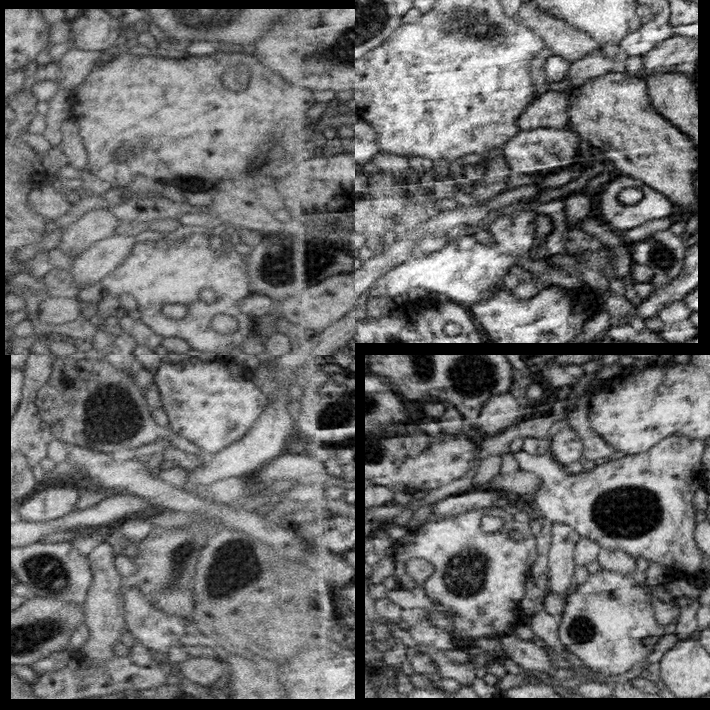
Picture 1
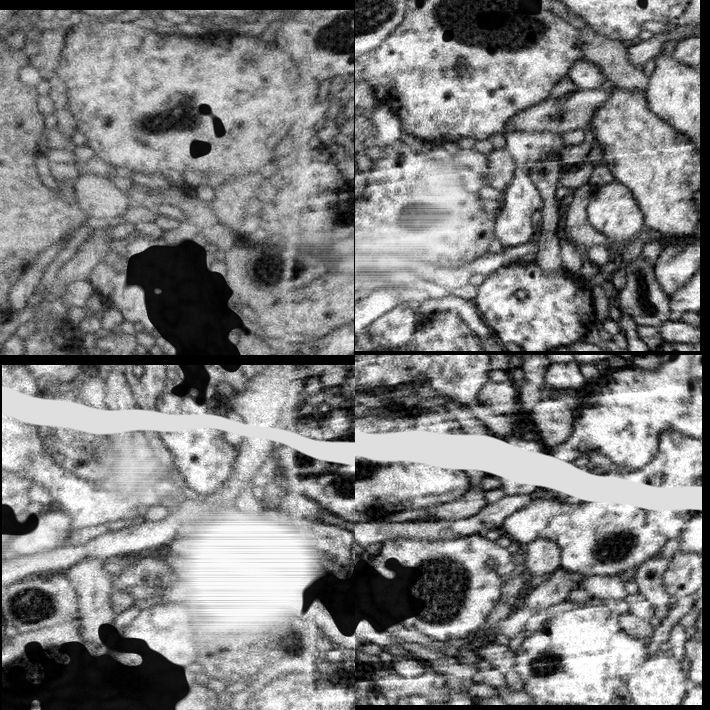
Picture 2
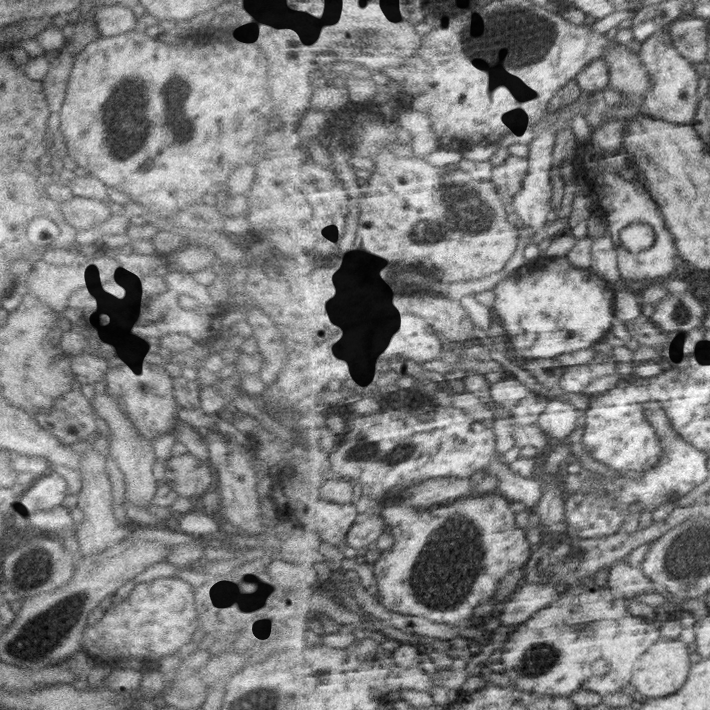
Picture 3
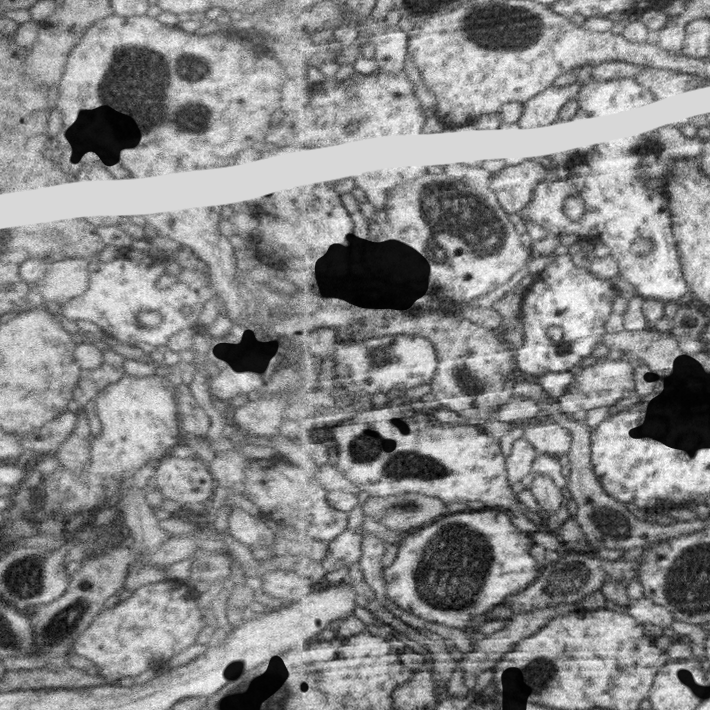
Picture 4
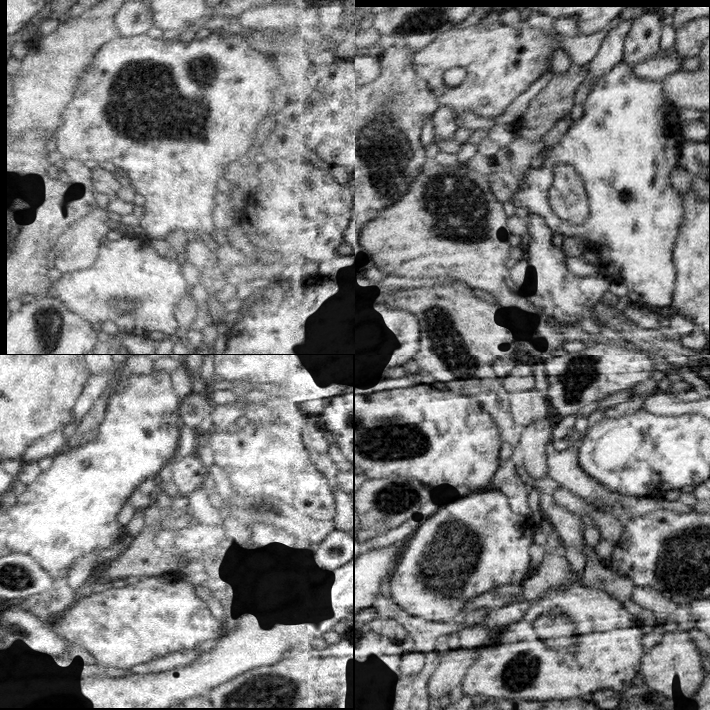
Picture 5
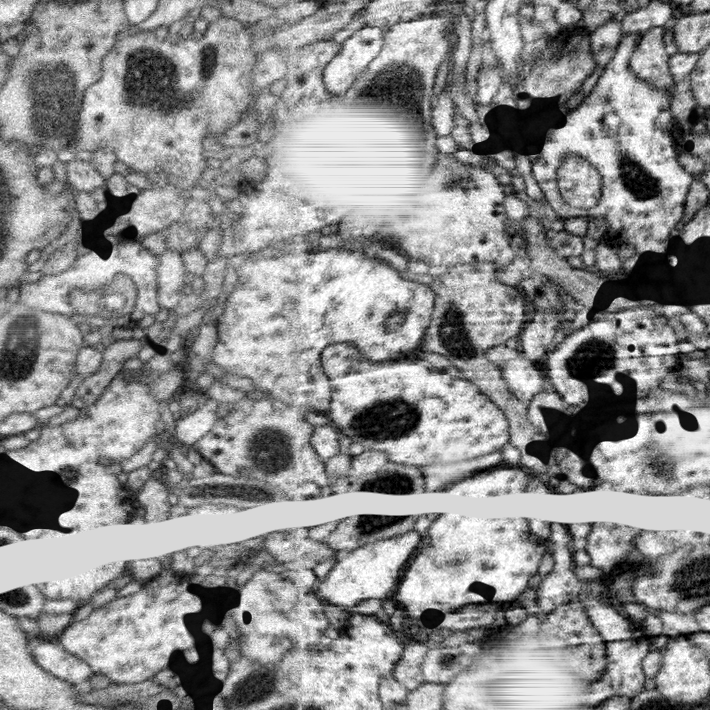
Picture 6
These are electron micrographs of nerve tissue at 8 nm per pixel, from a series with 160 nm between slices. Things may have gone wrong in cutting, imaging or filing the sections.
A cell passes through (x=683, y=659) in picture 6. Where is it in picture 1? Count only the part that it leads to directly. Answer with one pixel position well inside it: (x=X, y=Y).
(x=689, y=671)

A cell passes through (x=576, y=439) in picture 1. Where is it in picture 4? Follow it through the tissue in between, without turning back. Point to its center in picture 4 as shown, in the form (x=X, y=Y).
(x=550, y=438)

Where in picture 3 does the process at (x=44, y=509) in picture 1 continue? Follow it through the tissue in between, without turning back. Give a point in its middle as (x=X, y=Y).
(x=47, y=493)

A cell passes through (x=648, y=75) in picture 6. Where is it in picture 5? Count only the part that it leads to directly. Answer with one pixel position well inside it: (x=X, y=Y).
(x=644, y=42)

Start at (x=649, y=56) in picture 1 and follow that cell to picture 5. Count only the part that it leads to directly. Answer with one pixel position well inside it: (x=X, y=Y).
(x=690, y=38)

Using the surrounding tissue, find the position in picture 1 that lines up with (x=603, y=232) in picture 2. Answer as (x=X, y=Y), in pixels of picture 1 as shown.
(x=624, y=226)

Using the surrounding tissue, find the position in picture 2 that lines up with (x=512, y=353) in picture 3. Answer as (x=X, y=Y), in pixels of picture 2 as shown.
(x=500, y=346)

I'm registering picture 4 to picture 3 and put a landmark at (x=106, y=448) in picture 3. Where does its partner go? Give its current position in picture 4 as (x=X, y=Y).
(x=98, y=455)

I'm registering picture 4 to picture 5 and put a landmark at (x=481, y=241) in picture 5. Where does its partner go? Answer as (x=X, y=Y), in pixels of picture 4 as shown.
(x=491, y=260)

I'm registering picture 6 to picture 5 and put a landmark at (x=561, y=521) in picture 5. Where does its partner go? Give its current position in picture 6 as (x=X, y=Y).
(x=568, y=536)

